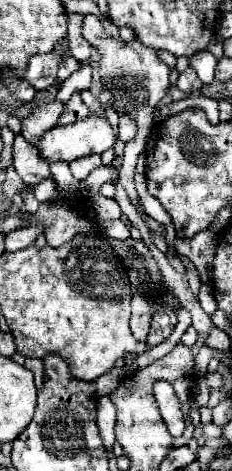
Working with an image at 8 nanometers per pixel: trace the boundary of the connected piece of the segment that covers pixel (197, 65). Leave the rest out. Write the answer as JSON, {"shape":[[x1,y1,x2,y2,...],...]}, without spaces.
{"shape":[[199,51,193,57,189,57,189,61,201,81,213,79,213,55,209,51]]}

